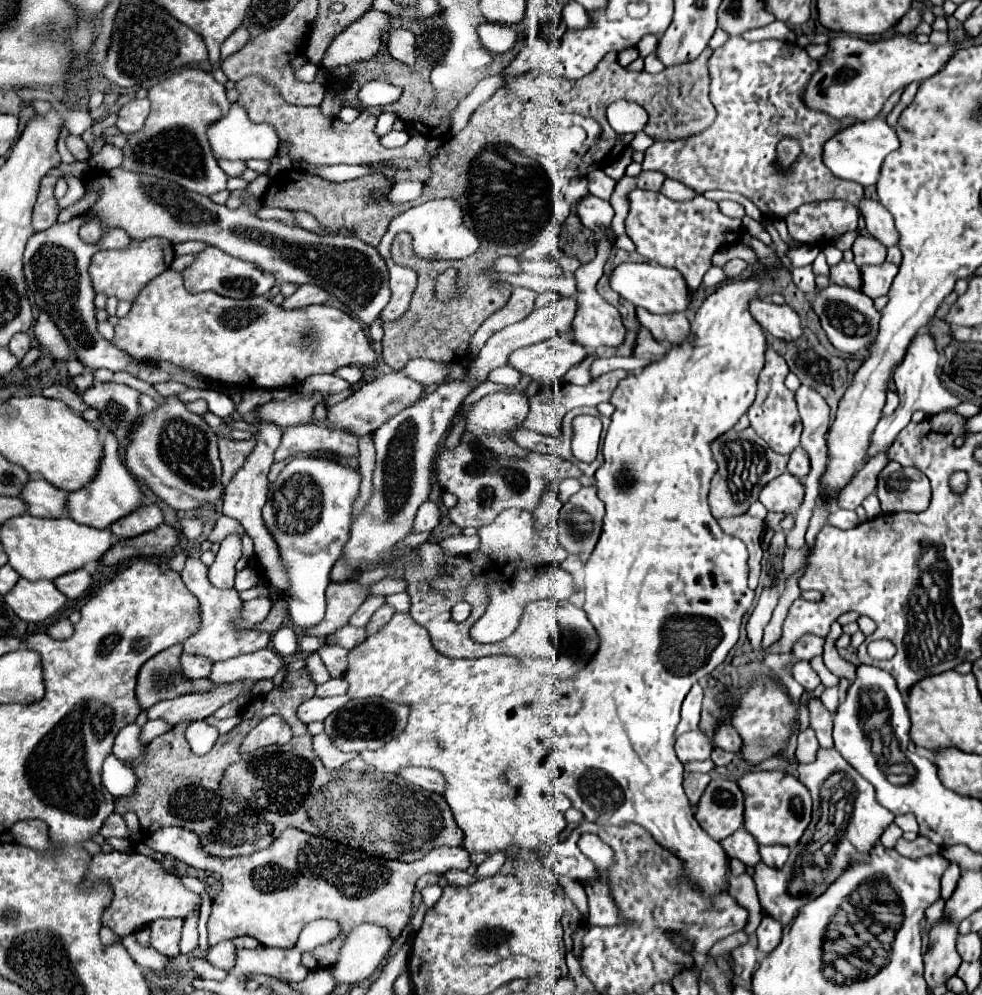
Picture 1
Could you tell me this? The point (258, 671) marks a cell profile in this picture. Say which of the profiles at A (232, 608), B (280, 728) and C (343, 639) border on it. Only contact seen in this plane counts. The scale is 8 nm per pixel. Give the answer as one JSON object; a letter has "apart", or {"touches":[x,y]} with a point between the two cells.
{"A":{"touches":[240,655]},"B":"apart","C":"apart"}

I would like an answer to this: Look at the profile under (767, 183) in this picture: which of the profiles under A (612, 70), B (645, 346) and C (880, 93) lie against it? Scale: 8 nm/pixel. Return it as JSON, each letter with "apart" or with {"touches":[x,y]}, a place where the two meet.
{"A":{"touches":[710,101]},"B":"apart","C":{"touches":[817,109]}}

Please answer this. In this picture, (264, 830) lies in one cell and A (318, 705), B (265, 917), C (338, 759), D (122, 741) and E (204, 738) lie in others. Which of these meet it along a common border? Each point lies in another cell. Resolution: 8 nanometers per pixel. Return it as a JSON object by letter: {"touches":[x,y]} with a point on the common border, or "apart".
{"A":{"touches":[297,709]},"B":{"touches":[304,831]},"C":{"touches":[322,762]},"D":{"touches":[137,759]},"E":{"touches":[190,746]}}

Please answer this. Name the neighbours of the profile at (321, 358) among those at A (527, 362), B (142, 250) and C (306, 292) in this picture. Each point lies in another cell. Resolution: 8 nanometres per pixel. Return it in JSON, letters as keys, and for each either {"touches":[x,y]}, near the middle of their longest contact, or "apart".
{"A":"apart","B":{"touches":[148,283]},"C":{"touches":[301,307]}}

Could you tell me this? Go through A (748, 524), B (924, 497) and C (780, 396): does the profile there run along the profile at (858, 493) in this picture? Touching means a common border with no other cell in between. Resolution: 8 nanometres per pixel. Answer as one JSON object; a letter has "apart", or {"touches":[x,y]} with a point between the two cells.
{"A":"apart","B":{"touches":[879,476]},"C":"apart"}

